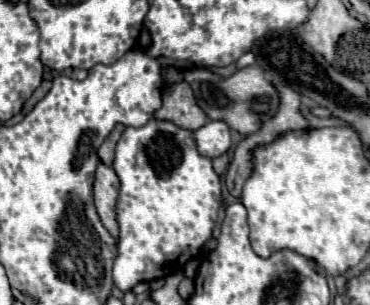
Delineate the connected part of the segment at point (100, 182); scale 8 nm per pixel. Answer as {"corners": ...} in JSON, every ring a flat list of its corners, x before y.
{"corners":[[101,161,95,171,93,193,95,193,95,207,97,207,101,223,113,237,117,237,119,225,115,221,115,203,117,203,117,195,119,195,119,179,117,179,115,171]]}

